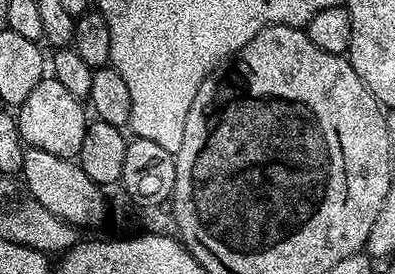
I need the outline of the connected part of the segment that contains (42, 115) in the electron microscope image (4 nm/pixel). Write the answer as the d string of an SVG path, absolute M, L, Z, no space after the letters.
M44 78L33 87L32 94L28 94L28 98L17 105L16 115L22 143L36 150L48 150L48 154L56 154L65 160L74 160L80 154L80 146L84 146L88 123L86 112L88 116L87 105L72 95L60 81Z

